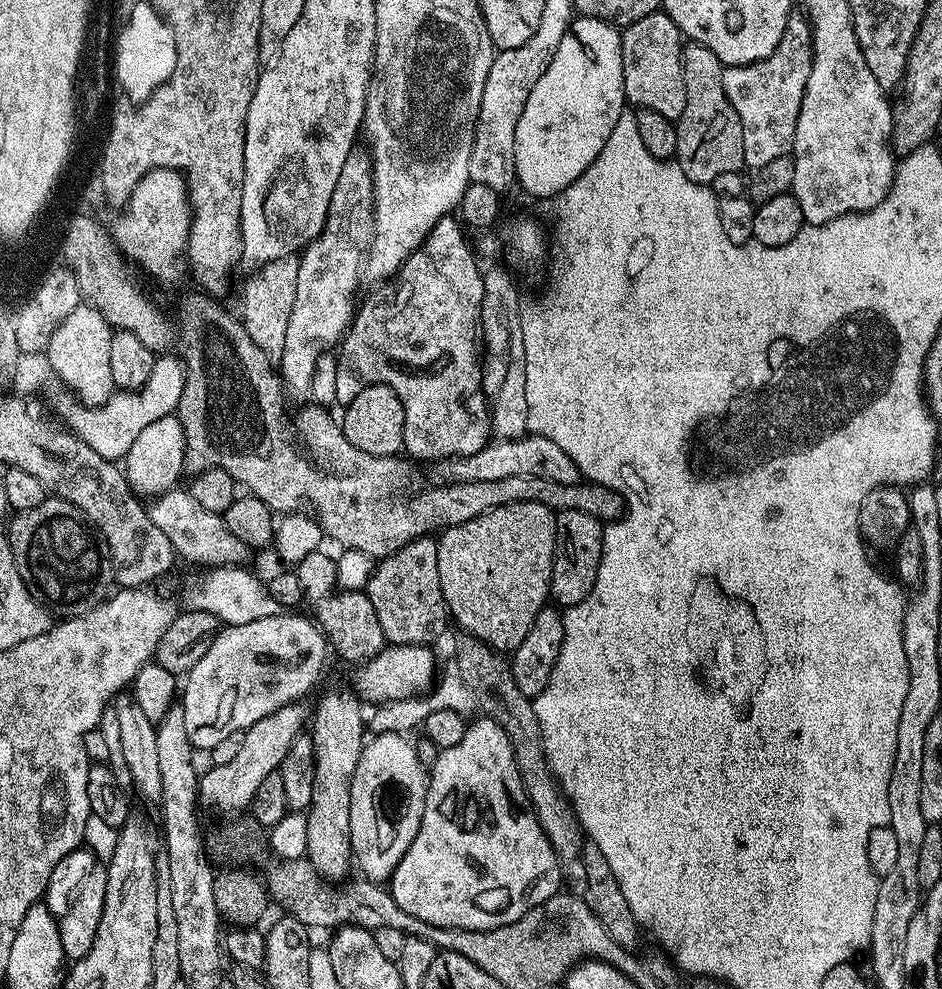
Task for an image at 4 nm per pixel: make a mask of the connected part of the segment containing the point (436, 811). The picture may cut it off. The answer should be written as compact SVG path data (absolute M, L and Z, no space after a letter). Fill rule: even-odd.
M487 718L473 719L469 723L466 734L462 734L462 742L449 748L440 749L438 762L430 769L428 777L428 793L426 794L426 810L422 810L422 826L418 826L418 834L414 842L410 842L410 850L402 854L398 866L392 871L390 891L394 902L414 918L420 918L426 923L436 927L461 927L462 930L492 931L496 927L506 926L508 923L517 922L531 908L537 908L551 896L557 895L562 888L560 863L538 822L532 812L532 805L528 802L528 795L522 786L522 778L518 774L518 766L514 760L514 750L510 746L510 738L506 738L506 730L498 726L498 722Z

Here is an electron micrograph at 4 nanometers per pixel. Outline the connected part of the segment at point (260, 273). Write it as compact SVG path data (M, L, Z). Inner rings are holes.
M287 256L259 265L244 284L244 305L239 315L246 334L263 352L278 354L286 346L286 326L290 326L290 313L294 311L294 294L298 294L298 266L296 256Z

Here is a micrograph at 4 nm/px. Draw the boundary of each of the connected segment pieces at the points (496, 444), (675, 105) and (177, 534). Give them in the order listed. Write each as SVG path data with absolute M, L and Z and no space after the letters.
M525 434L516 440L489 439L488 444L478 450L478 454L453 459L447 468L453 481L462 482L498 482L502 478L515 476L546 478L550 482L563 484L578 484L582 480L582 469L570 458L570 454L566 454L566 450L562 450L562 446L550 438L535 434Z
M663 10L651 12L623 29L620 45L625 101L636 104L632 106L637 109L654 110L654 114L662 114L667 120L679 120L682 110L686 110L686 82L682 78L685 41L677 24Z
M177 486L171 492L163 492L147 505L148 516L170 538L170 546L181 561L193 560L207 566L236 566L243 563L250 553L249 545L243 543L226 526L223 515L205 510L183 487Z

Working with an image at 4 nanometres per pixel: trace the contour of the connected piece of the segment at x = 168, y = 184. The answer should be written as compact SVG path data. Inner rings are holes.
M176 168L150 170L137 182L130 198L117 212L120 213L110 223L114 243L129 257L132 255L142 267L149 268L158 279L168 284L174 283L180 276L180 260L182 264L188 251L188 235L192 225L192 203L188 201L188 181L184 173Z

